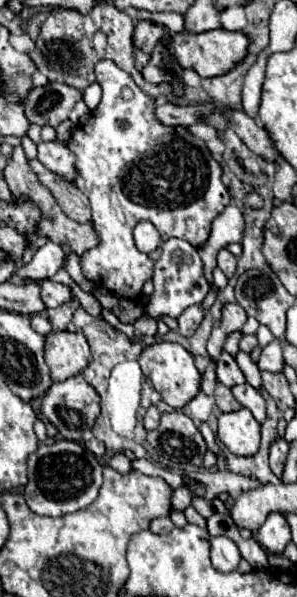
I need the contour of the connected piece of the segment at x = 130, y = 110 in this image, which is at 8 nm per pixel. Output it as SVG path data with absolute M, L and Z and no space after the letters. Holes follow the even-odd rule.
M101 60L95 68L95 74L103 90L103 98L93 110L91 120L81 126L81 132L79 128L75 128L71 142L67 142L67 146L77 156L79 176L75 180L75 186L89 198L93 210L93 228L101 238L101 244L97 248L81 256L81 268L99 292L137 300L141 296L143 284L153 276L153 266L161 256L161 250L157 248L149 254L139 252L133 238L135 226L147 220L157 228L163 242L169 238L181 238L199 248L207 242L211 234L211 222L225 210L225 206L231 202L231 196L221 180L221 166L209 152L205 140L193 136L185 126L167 126L159 122L155 116L155 98L145 94L131 80L131 76L115 66L111 60ZM119 118L127 120L129 126L125 130L115 126Z

